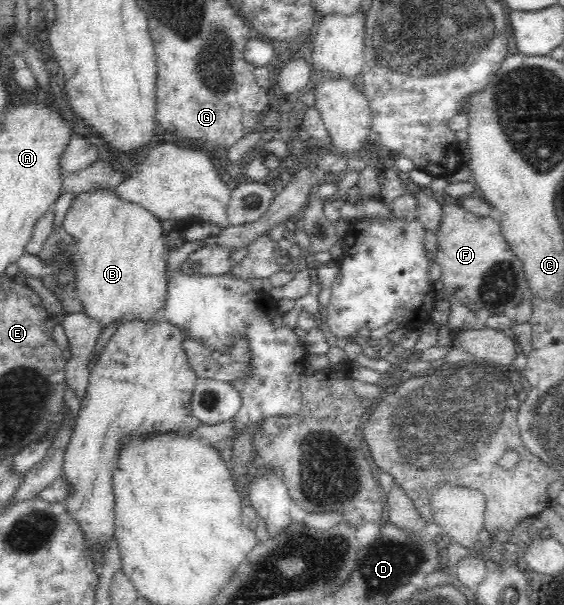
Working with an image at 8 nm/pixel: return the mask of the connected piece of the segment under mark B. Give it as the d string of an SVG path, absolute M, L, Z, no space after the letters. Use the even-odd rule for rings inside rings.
M98 186L74 194L63 228L75 239L75 294L84 313L102 321L104 327L121 319L124 322L161 315L168 284L168 254L166 232L157 215L137 202L122 198L114 186Z

